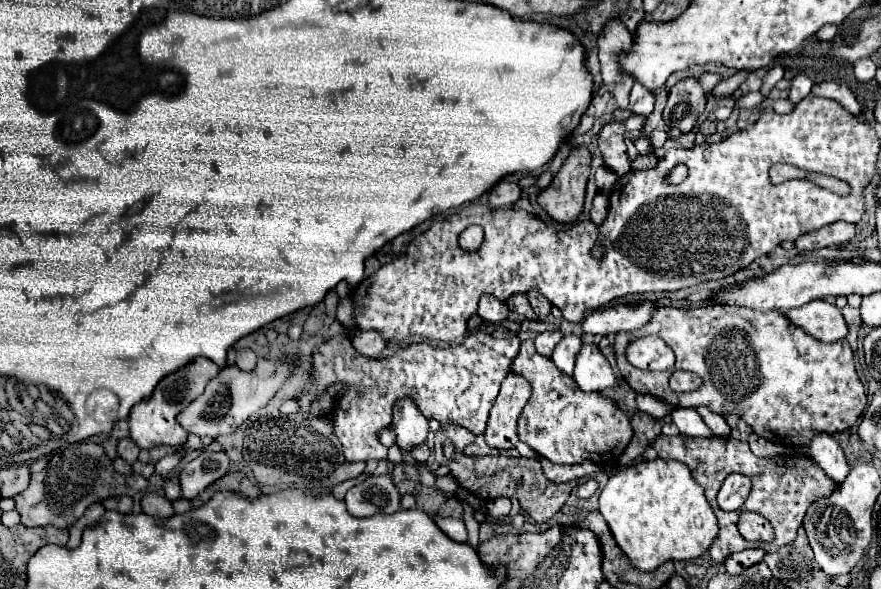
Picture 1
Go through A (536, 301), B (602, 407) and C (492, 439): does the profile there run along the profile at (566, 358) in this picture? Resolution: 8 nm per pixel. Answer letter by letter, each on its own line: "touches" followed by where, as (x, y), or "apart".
A: apart
B: touches (559, 369)
C: apart

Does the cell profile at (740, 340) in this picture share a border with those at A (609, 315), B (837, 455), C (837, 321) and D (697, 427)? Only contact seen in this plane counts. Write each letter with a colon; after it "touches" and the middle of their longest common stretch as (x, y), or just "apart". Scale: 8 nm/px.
A: touches (641, 325)
B: touches (816, 436)
C: touches (810, 334)
D: touches (685, 407)

